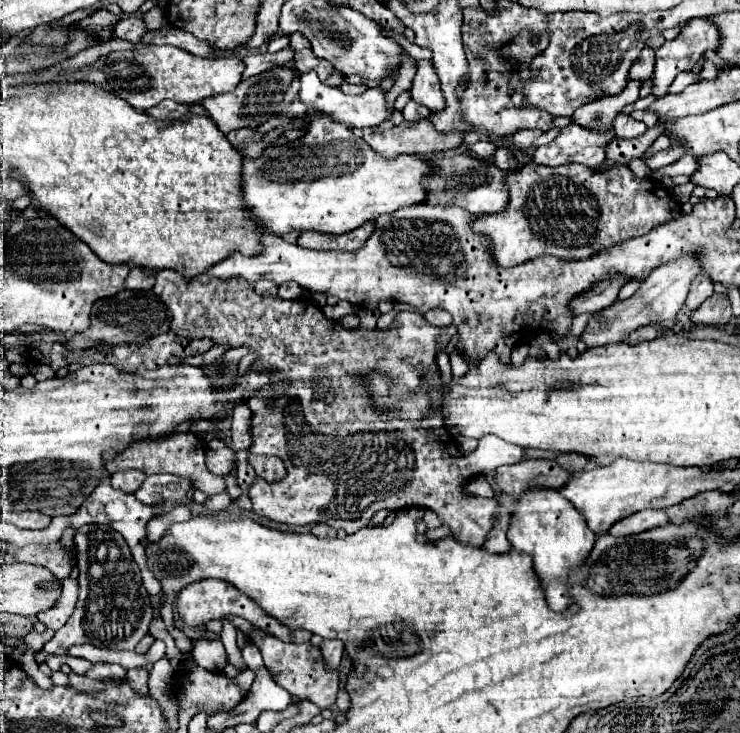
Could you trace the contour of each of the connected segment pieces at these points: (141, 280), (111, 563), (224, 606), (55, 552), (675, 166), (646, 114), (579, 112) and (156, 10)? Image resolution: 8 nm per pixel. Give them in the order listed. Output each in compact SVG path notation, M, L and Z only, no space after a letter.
M134 267L126 279L126 289L130 291L150 291L154 285L154 275L140 267Z
M82 525L76 529L76 565L78 565L78 603L72 617L62 629L44 645L36 655L42 663L46 655L62 655L70 645L90 643L100 649L134 649L148 633L152 619L152 607L144 589L140 569L132 559L132 553L118 535L118 531L98 525Z
M206 579L206 581L196 581L196 583L190 583L184 591L180 591L178 595L178 615L180 619L186 623L186 625L204 625L212 619L222 619L226 615L240 615L244 619L248 619L254 627L258 629L264 629L272 635L276 635L278 639L286 641L286 643L308 643L312 633L310 631L290 631L288 627L282 627L278 621L270 619L268 615L264 615L260 611L260 607L248 599L246 595L242 595L234 585L230 583L224 583L224 581L218 581L218 579Z
M50 543L50 545L26 545L16 551L16 561L26 561L32 565L42 565L54 573L56 579L66 579L70 575L70 557L64 551L64 545Z
M686 153L680 161L668 165L668 167L662 167L658 171L652 173L654 179L662 179L664 175L670 175L670 177L676 177L676 175L694 175L694 171L698 171L698 161L694 155Z
M634 110L630 115L635 120L644 122L648 127L655 126L658 121L658 117L656 116L656 114L648 110L644 110L644 111Z
M628 81L624 91L614 97L600 97L596 101L590 101L582 107L578 107L572 115L572 121L580 127L586 127L590 131L612 131L616 115L630 103L638 99L638 81Z
M159 6L152 8L149 12L144 14L143 17L149 31L159 30L168 24L168 20Z

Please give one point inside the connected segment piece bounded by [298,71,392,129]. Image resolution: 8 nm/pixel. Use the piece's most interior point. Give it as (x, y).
(368, 109)

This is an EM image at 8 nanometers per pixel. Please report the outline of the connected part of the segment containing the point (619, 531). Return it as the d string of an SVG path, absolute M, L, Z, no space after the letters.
M648 509L648 511L638 511L618 523L614 523L608 533L614 537L626 537L626 535L650 531L654 527L664 527L666 523L668 523L668 515L664 511Z

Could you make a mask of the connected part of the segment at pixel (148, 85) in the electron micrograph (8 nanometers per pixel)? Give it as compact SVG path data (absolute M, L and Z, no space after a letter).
M148 45L132 53L112 53L102 57L102 71L106 73L106 83L114 93L126 99L134 109L146 111L164 99L174 99L178 103L200 103L202 99L218 93L234 91L240 83L244 63L238 57L198 57L190 55L172 45Z

